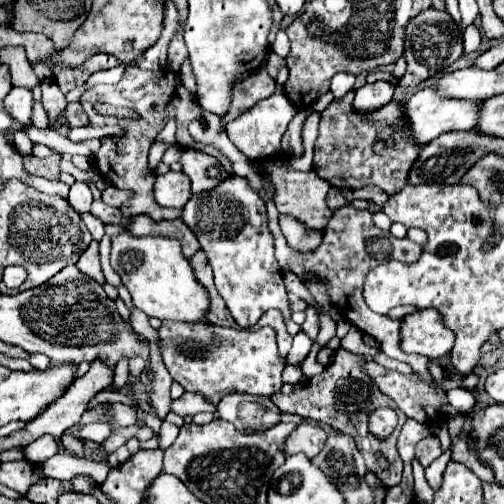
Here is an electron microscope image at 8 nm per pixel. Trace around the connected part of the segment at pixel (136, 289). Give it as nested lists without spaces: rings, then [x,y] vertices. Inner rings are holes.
[[[124,231],[112,237],[110,263],[130,291],[134,307],[144,311],[148,317],[184,323],[206,321],[210,313],[210,295],[196,279],[190,261],[182,255],[180,241],[168,237],[136,237]]]

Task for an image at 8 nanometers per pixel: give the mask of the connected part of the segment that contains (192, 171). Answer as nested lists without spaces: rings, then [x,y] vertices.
[[[184,151],[180,157],[180,163],[182,163],[182,171],[192,181],[192,193],[196,195],[218,187],[226,177],[230,177],[224,165],[208,153]]]

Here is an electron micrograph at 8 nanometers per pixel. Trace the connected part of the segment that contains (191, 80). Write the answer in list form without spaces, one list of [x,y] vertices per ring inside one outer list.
[[[184,61],[182,69],[180,69],[180,79],[182,79],[182,85],[184,85],[192,95],[196,95],[196,77],[194,77],[192,65],[190,65],[188,61]]]

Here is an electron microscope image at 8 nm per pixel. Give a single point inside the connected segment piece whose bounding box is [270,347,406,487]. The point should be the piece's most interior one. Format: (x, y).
(341, 396)

